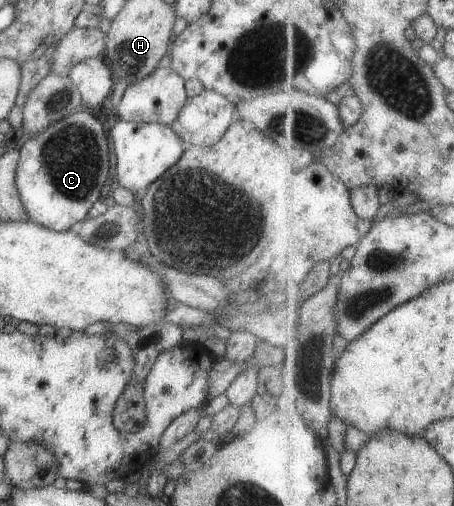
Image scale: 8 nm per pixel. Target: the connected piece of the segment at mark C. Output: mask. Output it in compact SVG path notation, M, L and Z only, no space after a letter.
M85 108L26 140L18 152L16 186L30 221L55 231L67 231L89 216L110 172L108 140L102 122Z

